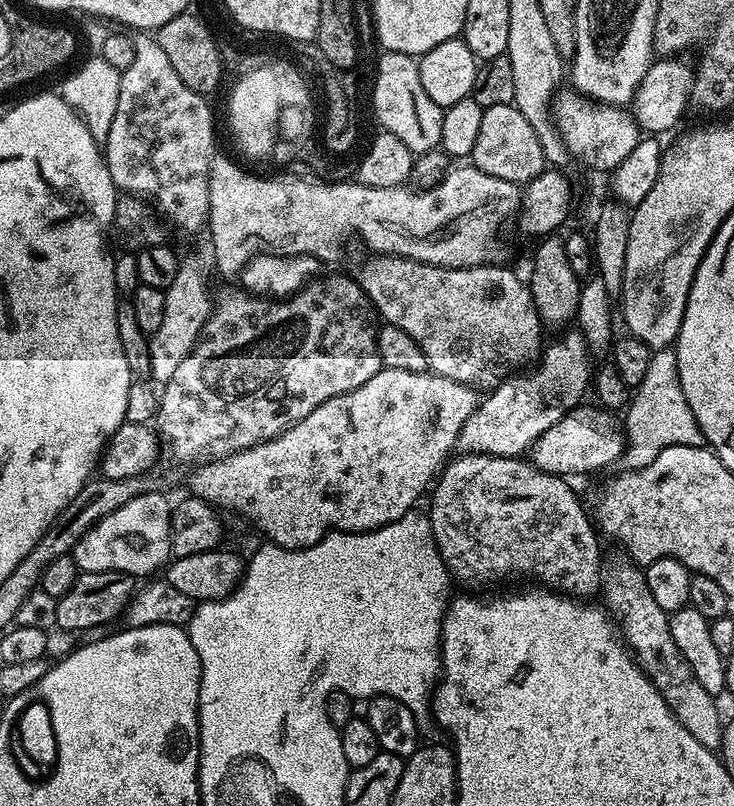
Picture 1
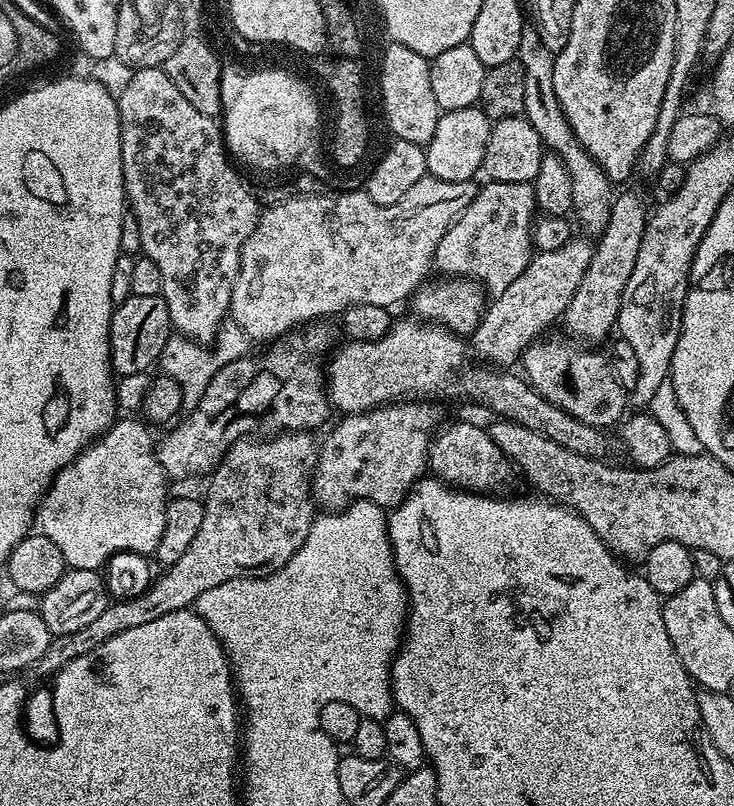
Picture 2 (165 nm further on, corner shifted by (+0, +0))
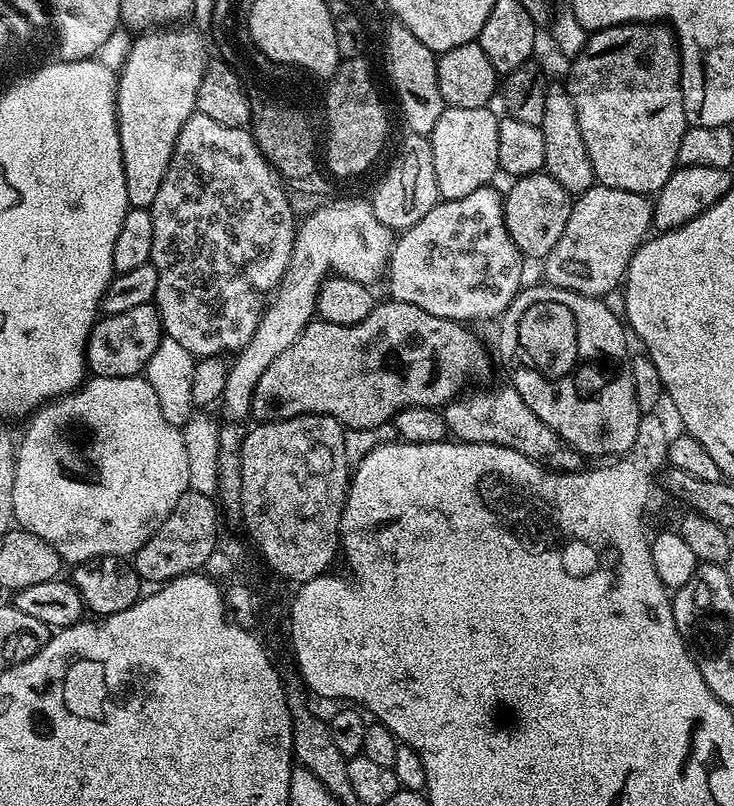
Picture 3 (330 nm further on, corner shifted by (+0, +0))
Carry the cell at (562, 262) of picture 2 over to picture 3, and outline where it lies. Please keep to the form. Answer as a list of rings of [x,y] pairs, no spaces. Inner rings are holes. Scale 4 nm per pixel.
[[[597,183],[579,193],[572,200],[572,209],[569,221],[566,222],[566,228],[554,248],[542,260],[544,276],[548,279],[545,281],[552,286],[562,285],[566,290],[577,292],[583,296],[607,297],[607,292],[612,292],[615,288],[617,291],[621,287],[628,264],[632,260],[632,253],[644,243],[652,227],[653,201],[647,195],[608,188],[605,184]]]

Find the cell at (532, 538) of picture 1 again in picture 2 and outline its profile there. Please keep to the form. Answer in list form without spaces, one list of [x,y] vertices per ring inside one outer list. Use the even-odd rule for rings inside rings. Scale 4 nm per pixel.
[[[452,424],[445,432],[437,431],[428,450],[427,467],[432,468],[437,477],[453,488],[462,488],[469,492],[496,494],[514,472],[506,454],[498,450],[491,431],[476,424]]]

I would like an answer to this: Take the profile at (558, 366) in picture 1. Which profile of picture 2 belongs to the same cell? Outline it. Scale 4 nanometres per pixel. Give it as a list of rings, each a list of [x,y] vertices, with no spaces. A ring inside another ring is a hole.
[[[630,188],[613,199],[606,230],[600,234],[593,249],[590,266],[587,267],[578,290],[574,292],[570,306],[562,315],[562,325],[564,324],[571,337],[584,342],[596,342],[592,340],[600,340],[610,330],[613,331],[617,314],[620,313],[621,296],[638,258],[647,217],[644,196],[638,189]]]

